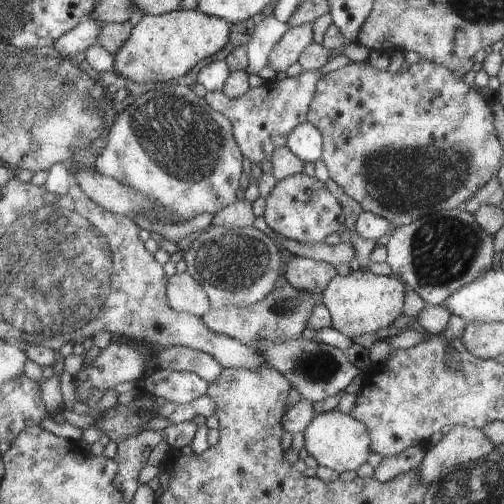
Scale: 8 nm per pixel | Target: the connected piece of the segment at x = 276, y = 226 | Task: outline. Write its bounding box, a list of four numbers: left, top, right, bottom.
[263,173,344,245]

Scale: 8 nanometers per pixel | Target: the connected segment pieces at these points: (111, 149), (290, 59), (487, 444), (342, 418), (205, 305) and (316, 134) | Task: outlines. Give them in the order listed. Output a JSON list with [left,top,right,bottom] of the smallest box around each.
[[96,82,244,223],[266,21,314,73],[418,426,494,484],[303,409,371,472],[168,271,212,316],[287,120,323,163]]

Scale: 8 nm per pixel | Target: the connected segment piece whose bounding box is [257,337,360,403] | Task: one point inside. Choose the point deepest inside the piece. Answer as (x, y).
(316, 370)

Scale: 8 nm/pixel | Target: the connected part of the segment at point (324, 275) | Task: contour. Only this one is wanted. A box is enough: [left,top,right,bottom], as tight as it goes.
[285,255,336,294]

